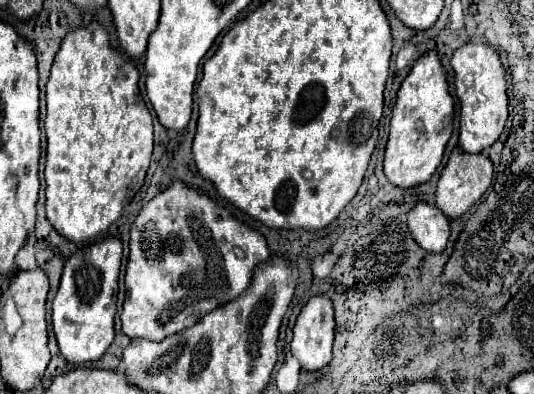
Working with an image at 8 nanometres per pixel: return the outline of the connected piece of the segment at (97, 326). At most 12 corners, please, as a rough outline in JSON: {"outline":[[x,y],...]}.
{"outline":[[120,238],[64,264],[52,326],[70,364],[114,340]]}

